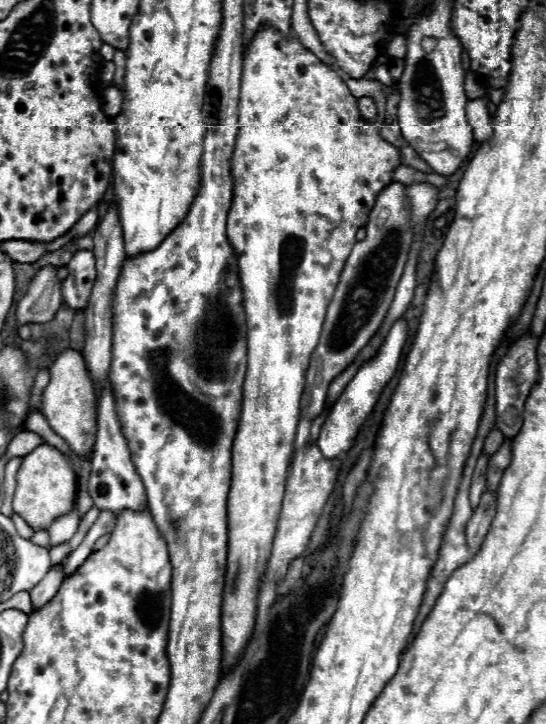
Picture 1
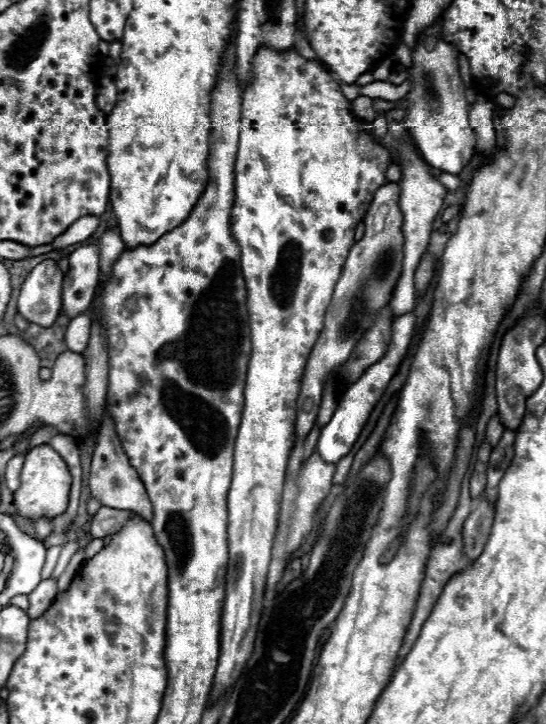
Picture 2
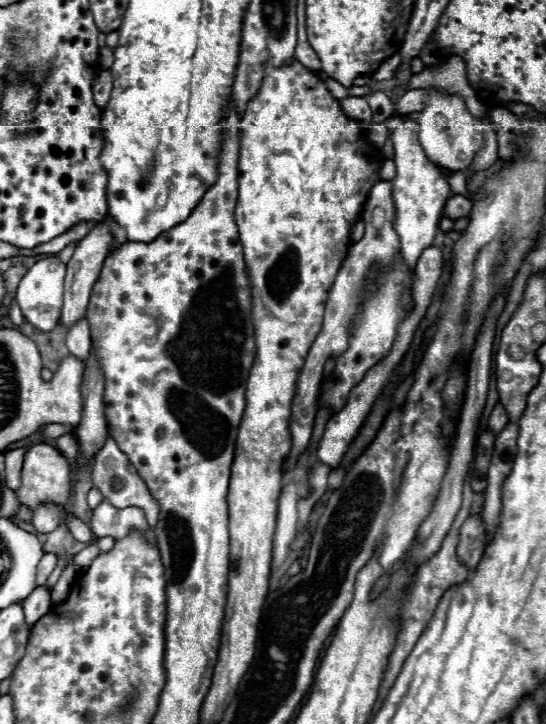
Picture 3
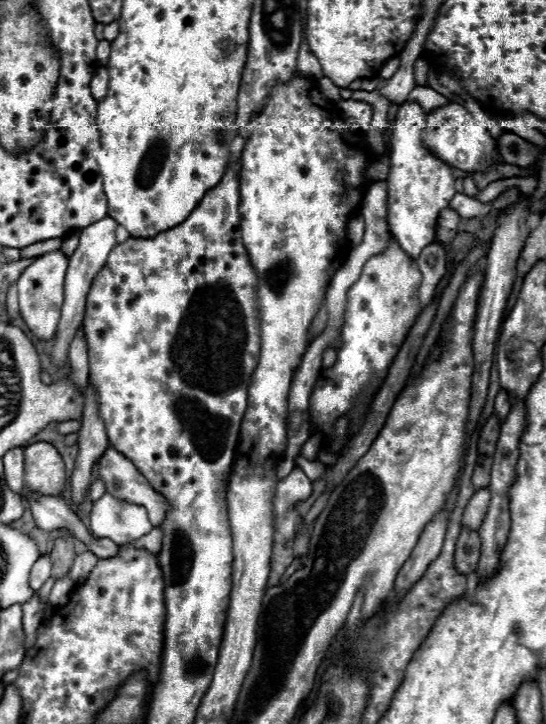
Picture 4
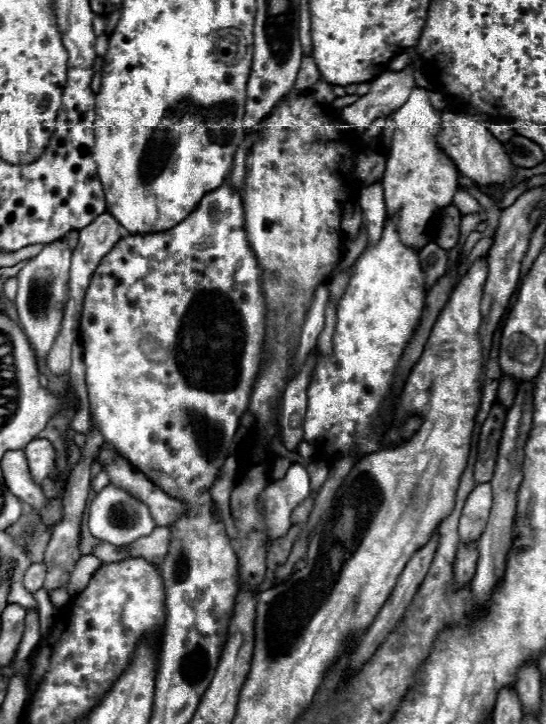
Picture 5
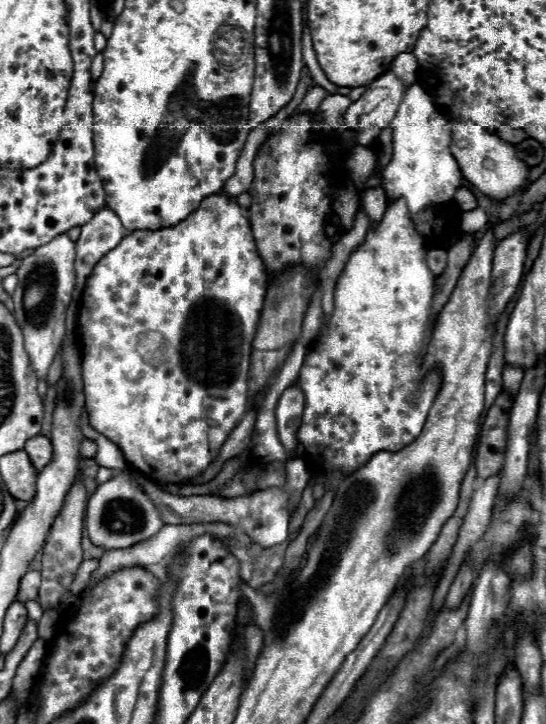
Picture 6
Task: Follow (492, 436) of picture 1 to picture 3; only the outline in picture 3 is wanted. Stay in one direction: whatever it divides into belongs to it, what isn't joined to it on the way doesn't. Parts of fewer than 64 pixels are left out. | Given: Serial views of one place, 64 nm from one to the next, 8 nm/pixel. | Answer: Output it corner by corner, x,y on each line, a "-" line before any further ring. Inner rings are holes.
498,404
498,406
494,408
494,412
492,412
492,416
488,418
488,430
490,430
494,436
498,436
498,434
504,430
506,424
508,424
506,412
504,412
502,404

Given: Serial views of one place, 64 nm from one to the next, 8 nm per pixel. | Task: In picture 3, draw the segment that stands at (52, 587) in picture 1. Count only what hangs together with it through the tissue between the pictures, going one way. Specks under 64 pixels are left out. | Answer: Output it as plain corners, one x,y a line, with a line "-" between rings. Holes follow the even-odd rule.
44,584
44,586
38,586
22,604
24,608
24,616
26,616
26,624
28,628
32,628
32,624
36,620
40,620
44,614
48,614
52,602
50,602
50,588

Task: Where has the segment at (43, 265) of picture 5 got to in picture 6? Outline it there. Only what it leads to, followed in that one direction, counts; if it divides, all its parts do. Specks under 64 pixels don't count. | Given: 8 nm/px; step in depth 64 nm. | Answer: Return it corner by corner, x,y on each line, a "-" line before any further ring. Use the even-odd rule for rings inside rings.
60,234
52,242
36,248
34,254
26,256
22,260
22,266
16,272
20,282
12,296
14,318
24,334
24,346
30,354
30,360
32,360
32,366
34,366
38,378
46,378
50,362
52,362
52,358
60,346
60,340
64,336
64,330
66,330
64,328
66,308
70,304
70,296
72,296
72,288
74,288
74,258
76,258
76,244
66,234
-
32,282
40,282
36,288
42,292
44,300
40,304
36,304
34,308
26,310
24,296

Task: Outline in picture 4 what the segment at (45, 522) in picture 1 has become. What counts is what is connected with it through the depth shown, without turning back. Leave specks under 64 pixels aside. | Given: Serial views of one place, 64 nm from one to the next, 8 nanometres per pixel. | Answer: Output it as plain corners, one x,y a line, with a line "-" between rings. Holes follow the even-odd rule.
36,442
24,448
26,492
62,498
66,490
66,468
58,450
48,442

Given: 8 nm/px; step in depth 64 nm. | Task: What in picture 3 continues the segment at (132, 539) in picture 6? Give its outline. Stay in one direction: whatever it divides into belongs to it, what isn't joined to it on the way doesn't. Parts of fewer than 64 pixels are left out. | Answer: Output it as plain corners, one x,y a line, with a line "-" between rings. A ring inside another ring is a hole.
102,500
102,504
92,512
90,530
96,538
112,536
112,538
124,538
130,528
148,530
148,522
144,518
144,512
140,508
114,508
110,502

